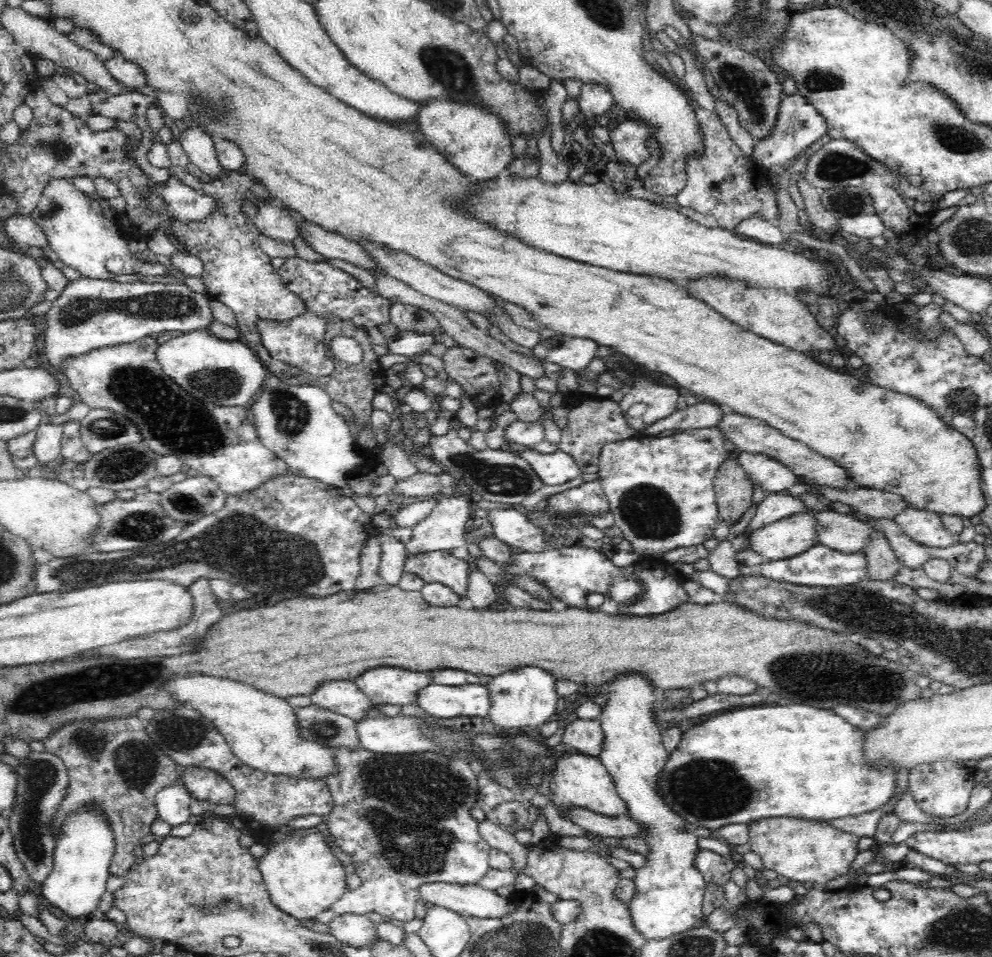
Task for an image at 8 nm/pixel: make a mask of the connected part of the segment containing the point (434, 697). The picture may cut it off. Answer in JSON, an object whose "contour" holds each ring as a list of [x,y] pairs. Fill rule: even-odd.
{"contour":[[[427,684],[414,691],[414,704],[432,718],[486,716],[490,699],[484,684],[451,687]]]}

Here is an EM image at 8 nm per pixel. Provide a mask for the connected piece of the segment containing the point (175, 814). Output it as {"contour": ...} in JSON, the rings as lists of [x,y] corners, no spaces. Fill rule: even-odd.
{"contour":[[[182,779],[167,784],[155,796],[159,818],[172,827],[186,824],[191,816],[189,806],[193,799],[188,784]]]}

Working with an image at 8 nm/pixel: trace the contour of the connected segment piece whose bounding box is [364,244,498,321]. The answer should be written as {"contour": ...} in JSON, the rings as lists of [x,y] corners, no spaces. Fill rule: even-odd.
{"contour":[[[364,244],[364,247],[380,261],[380,265],[384,266],[384,269],[386,269],[386,272],[388,272],[390,276],[405,282],[408,286],[418,290],[418,292],[421,292],[434,300],[439,300],[444,304],[448,304],[452,308],[458,308],[463,312],[476,312],[476,314],[484,316],[484,318],[489,321],[496,318],[498,313],[497,298],[489,292],[486,292],[486,290],[474,286],[474,284],[470,284],[465,280],[448,276],[445,272],[438,271],[435,268],[428,266],[428,264],[412,258],[412,256],[403,255],[401,252],[391,254],[390,252],[380,250],[374,244]]]}

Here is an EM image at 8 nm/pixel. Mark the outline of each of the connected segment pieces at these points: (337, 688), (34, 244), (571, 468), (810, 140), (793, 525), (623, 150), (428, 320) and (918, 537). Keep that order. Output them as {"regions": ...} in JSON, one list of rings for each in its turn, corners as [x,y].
{"regions":[[[[322,680],[307,696],[315,706],[352,717],[356,722],[362,719],[361,712],[370,704],[350,680]]],[[[11,216],[5,222],[5,232],[11,241],[24,247],[40,248],[40,250],[50,248],[46,232],[35,224],[32,218]]],[[[520,448],[519,456],[533,467],[545,485],[560,485],[581,473],[575,459],[559,449],[550,454],[540,454],[532,448]]],[[[796,91],[783,97],[780,112],[778,112],[778,124],[776,124],[772,136],[762,143],[758,142],[752,156],[757,163],[769,170],[774,166],[784,166],[787,162],[795,160],[799,153],[814,144],[816,140],[820,140],[824,134],[828,134],[828,130],[830,127],[826,117],[810,103],[806,96]]],[[[813,514],[790,516],[778,522],[762,525],[747,533],[747,549],[762,558],[763,563],[791,560],[803,554],[816,542]]],[[[627,119],[614,126],[609,136],[618,158],[640,166],[644,164],[650,153],[646,146],[646,136],[650,130],[639,121]]],[[[400,303],[390,305],[387,322],[399,331],[411,330],[418,333],[428,333],[438,326],[437,320],[426,310]]],[[[902,507],[892,519],[908,538],[918,544],[934,549],[955,546],[955,535],[945,529],[938,513]]]]}

